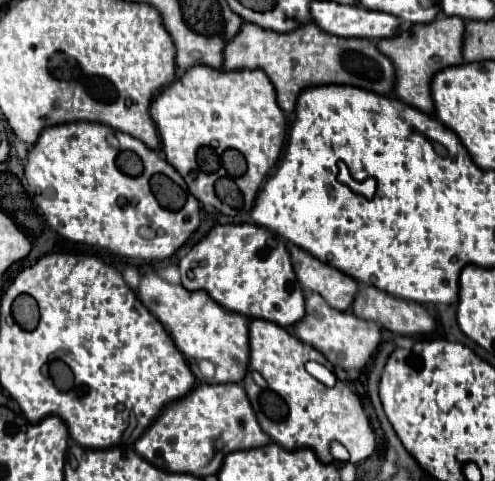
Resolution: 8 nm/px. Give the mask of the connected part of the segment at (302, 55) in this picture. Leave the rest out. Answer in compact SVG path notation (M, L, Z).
M243 23L241 31L225 47L223 69L261 69L267 73L277 91L279 107L295 111L297 97L311 85L353 85L379 95L391 95L395 87L395 67L377 45L369 39L343 39L321 31L315 23L301 25L291 33L275 33L253 23Z

